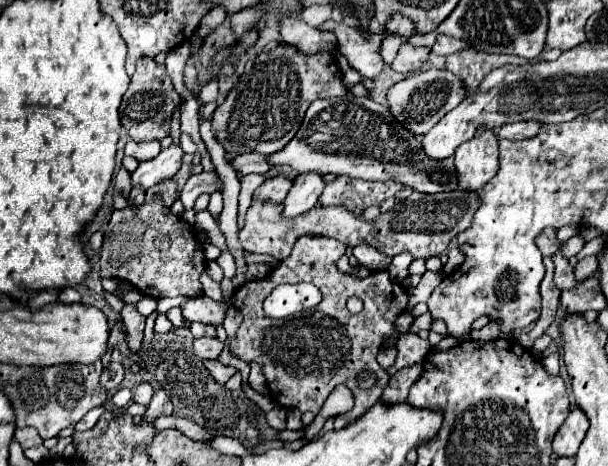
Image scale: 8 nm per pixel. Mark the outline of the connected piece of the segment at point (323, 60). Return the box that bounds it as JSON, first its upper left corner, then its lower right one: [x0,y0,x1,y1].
[213,45,345,155]

